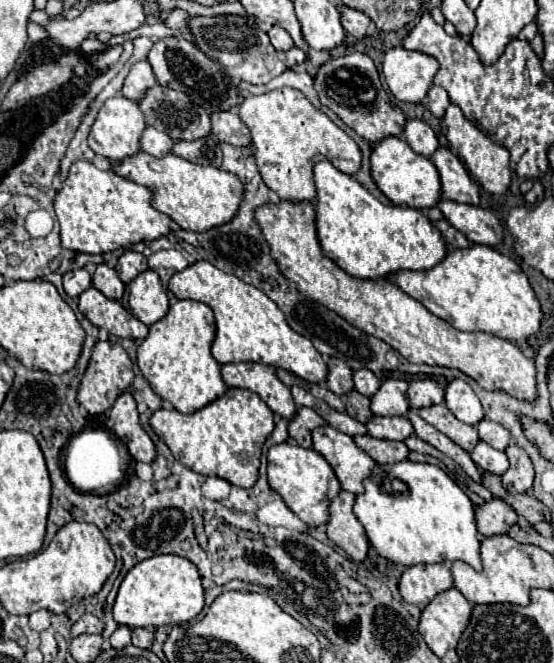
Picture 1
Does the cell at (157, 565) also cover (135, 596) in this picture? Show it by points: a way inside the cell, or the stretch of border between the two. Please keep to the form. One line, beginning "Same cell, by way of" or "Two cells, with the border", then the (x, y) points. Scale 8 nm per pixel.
Same cell, by way of (168, 573), (149, 594)

